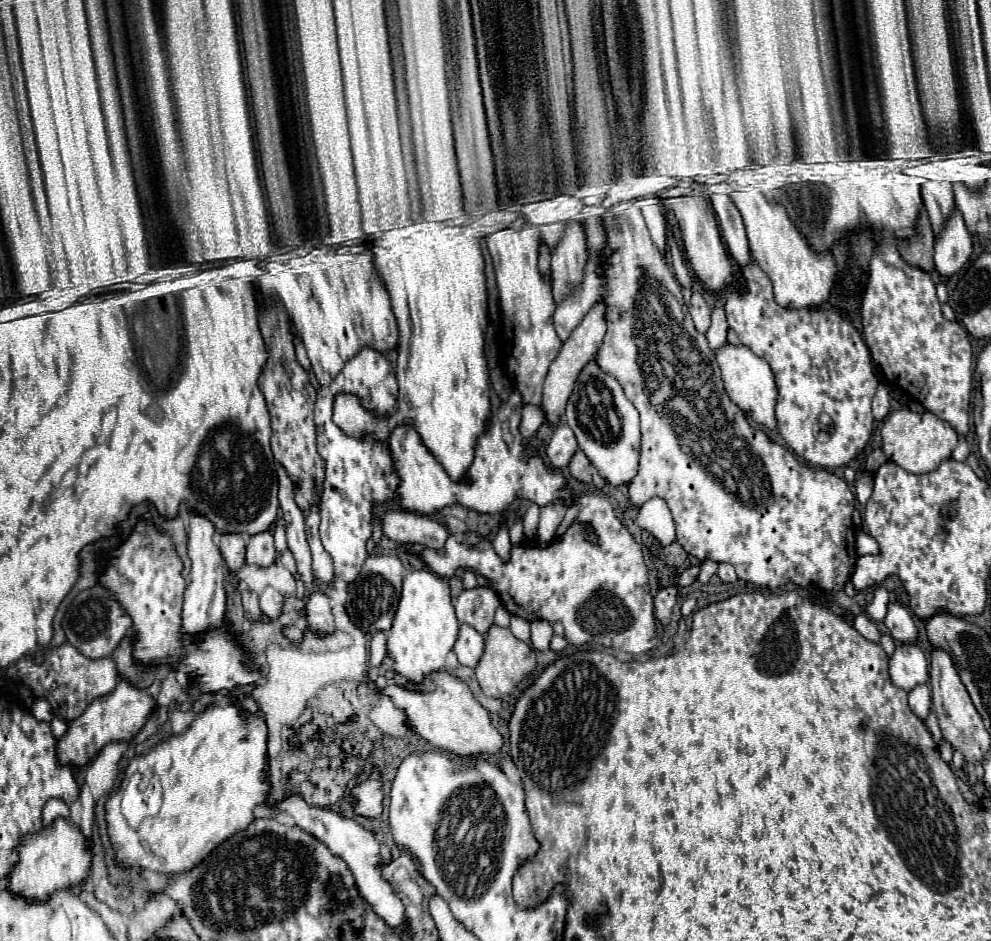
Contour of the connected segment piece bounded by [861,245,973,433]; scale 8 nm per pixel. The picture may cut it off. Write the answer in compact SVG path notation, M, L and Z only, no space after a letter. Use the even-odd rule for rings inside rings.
M877 245L869 261L869 283L861 301L861 319L865 343L869 345L873 361L881 365L885 377L895 381L903 391L911 393L939 419L949 421L957 433L969 433L973 351L965 327L961 323L947 321L941 315L941 303L935 295L935 283L931 281L929 273L905 263L895 247Z

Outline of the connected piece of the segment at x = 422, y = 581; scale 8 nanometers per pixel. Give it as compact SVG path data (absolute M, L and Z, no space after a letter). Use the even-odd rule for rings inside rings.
M425 569L411 571L403 579L401 601L387 641L387 651L391 653L391 669L397 673L397 681L411 687L421 685L427 673L433 673L445 665L447 653L453 649L457 635L459 621L451 603L451 589L447 579Z

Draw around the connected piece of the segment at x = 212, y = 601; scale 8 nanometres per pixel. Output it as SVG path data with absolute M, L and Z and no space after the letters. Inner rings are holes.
M189 513L189 557L191 573L183 603L183 633L197 635L223 623L225 617L225 559L215 543L215 525L201 513Z

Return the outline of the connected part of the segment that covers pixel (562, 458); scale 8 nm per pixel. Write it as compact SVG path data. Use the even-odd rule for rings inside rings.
M559 425L547 445L547 457L551 461L553 467L561 469L561 467L567 467L573 453L579 449L577 445L577 439L575 439L575 433L569 429L569 425Z

